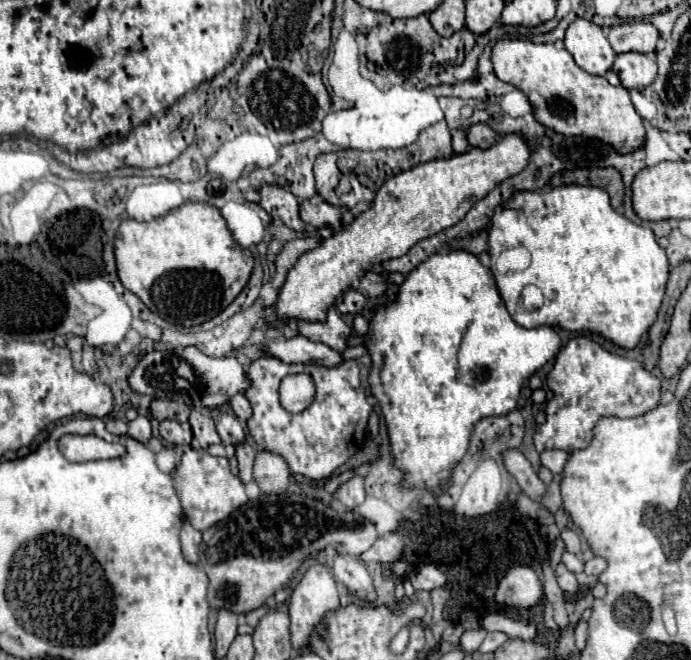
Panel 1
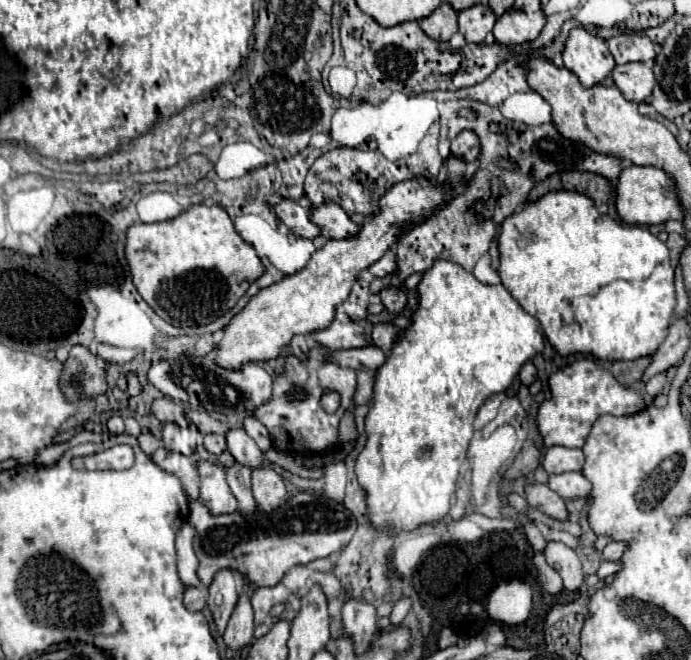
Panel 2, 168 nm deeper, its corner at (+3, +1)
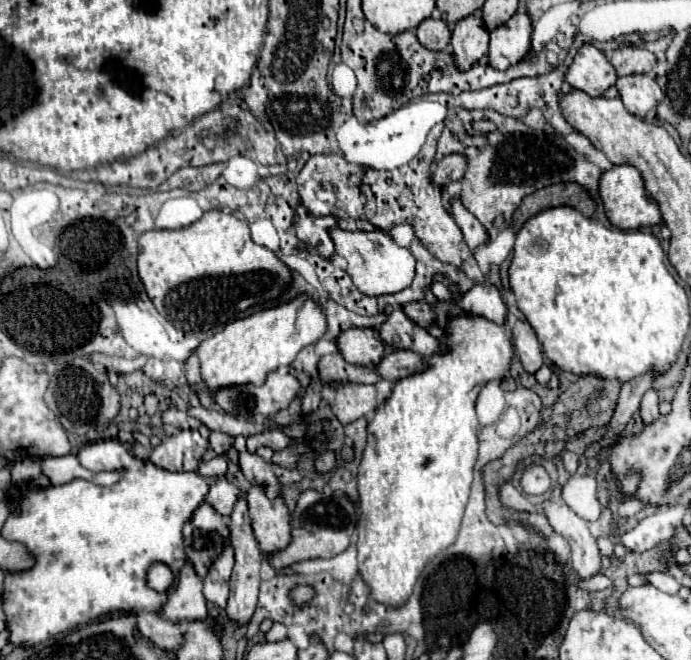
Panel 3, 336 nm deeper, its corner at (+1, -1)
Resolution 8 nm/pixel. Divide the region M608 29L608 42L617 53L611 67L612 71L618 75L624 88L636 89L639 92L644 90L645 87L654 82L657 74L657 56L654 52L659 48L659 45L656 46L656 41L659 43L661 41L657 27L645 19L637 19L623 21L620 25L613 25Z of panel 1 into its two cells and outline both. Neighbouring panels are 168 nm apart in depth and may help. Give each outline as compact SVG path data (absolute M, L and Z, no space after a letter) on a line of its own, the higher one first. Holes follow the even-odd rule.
M645 19L623 21L620 25L608 28L608 42L615 53L626 53L628 51L638 53L656 52L661 41L661 35L657 27Z
M628 51L617 54L612 71L618 75L624 88L639 92L654 82L657 74L657 56L653 52L638 53Z

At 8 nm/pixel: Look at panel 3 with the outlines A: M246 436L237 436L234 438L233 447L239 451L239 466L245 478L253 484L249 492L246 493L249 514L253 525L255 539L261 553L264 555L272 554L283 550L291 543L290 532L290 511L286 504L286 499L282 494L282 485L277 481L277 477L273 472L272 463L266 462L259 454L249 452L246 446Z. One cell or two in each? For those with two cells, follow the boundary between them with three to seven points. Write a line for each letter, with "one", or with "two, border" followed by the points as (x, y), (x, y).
A: two, border (253, 485), (255, 483), (263, 485), (266, 492), (270, 495), (281, 493)

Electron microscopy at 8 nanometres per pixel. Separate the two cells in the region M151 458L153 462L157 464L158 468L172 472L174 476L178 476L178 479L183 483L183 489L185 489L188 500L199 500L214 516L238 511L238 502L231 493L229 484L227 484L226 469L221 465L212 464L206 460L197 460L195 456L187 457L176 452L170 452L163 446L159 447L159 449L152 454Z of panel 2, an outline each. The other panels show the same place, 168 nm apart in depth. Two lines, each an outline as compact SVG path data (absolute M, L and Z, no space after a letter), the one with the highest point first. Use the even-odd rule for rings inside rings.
M161 446L152 454L151 458L158 468L178 476L178 479L183 483L183 489L185 489L188 500L198 500L200 477L195 456L187 457L176 452L170 452Z
M197 460L200 489L198 500L214 516L238 511L238 502L227 484L226 469L221 465Z

